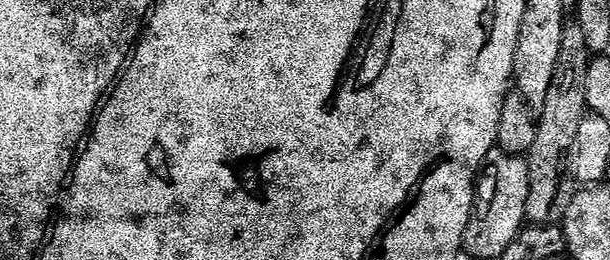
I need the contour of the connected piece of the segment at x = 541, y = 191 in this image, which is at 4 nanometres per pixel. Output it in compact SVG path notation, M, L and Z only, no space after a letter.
M575 21L566 22L563 41L559 41L559 61L555 61L551 89L547 89L547 101L543 101L539 109L535 145L531 145L527 156L529 192L525 218L530 224L564 224L567 205L571 205L577 196L579 184L575 173L575 137L579 137L579 125L583 125L589 111L587 69L590 58L591 52L587 40L583 38L583 29Z

